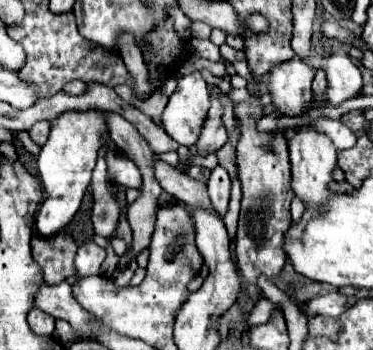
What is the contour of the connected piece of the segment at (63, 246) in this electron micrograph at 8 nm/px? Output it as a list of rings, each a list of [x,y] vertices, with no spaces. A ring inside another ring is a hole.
[[[55,235],[55,237],[49,237],[49,239],[33,237],[31,247],[33,247],[33,261],[41,267],[47,285],[57,285],[57,283],[61,283],[63,279],[67,279],[67,277],[71,277],[75,273],[75,269],[73,269],[73,253],[77,251],[77,243],[69,235]]]

